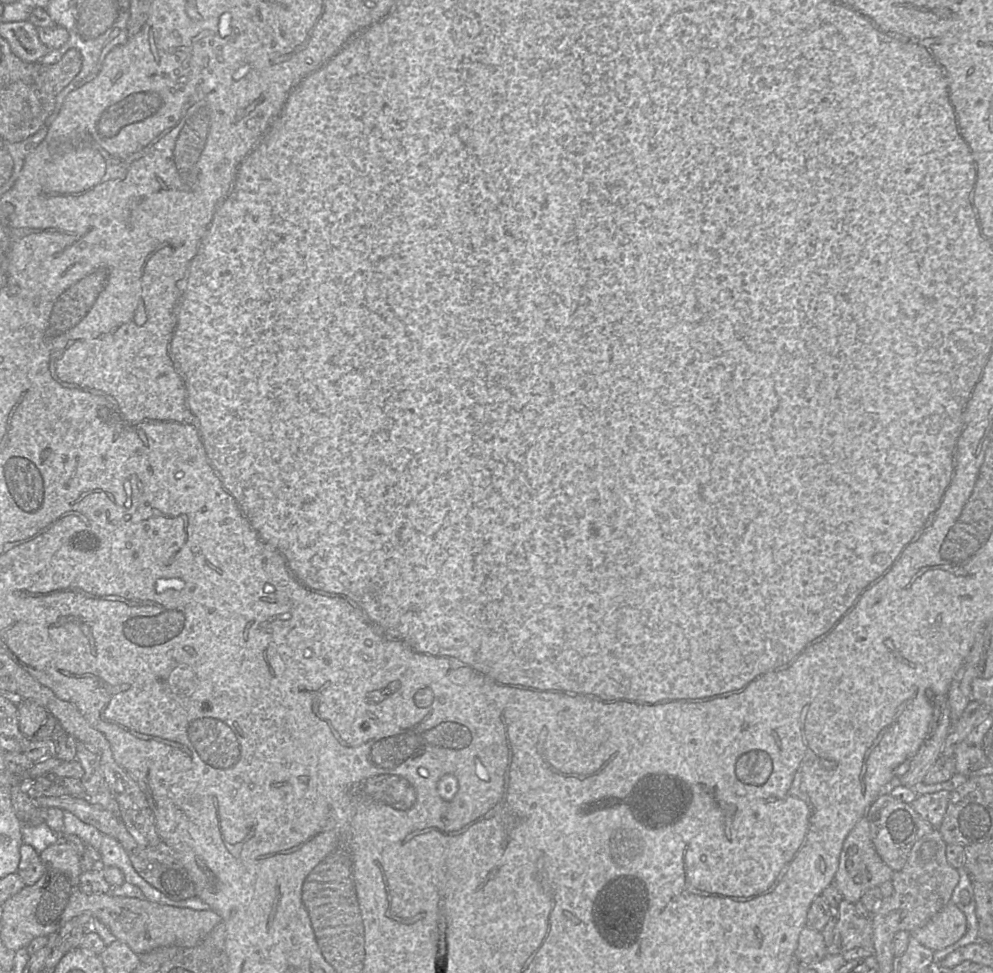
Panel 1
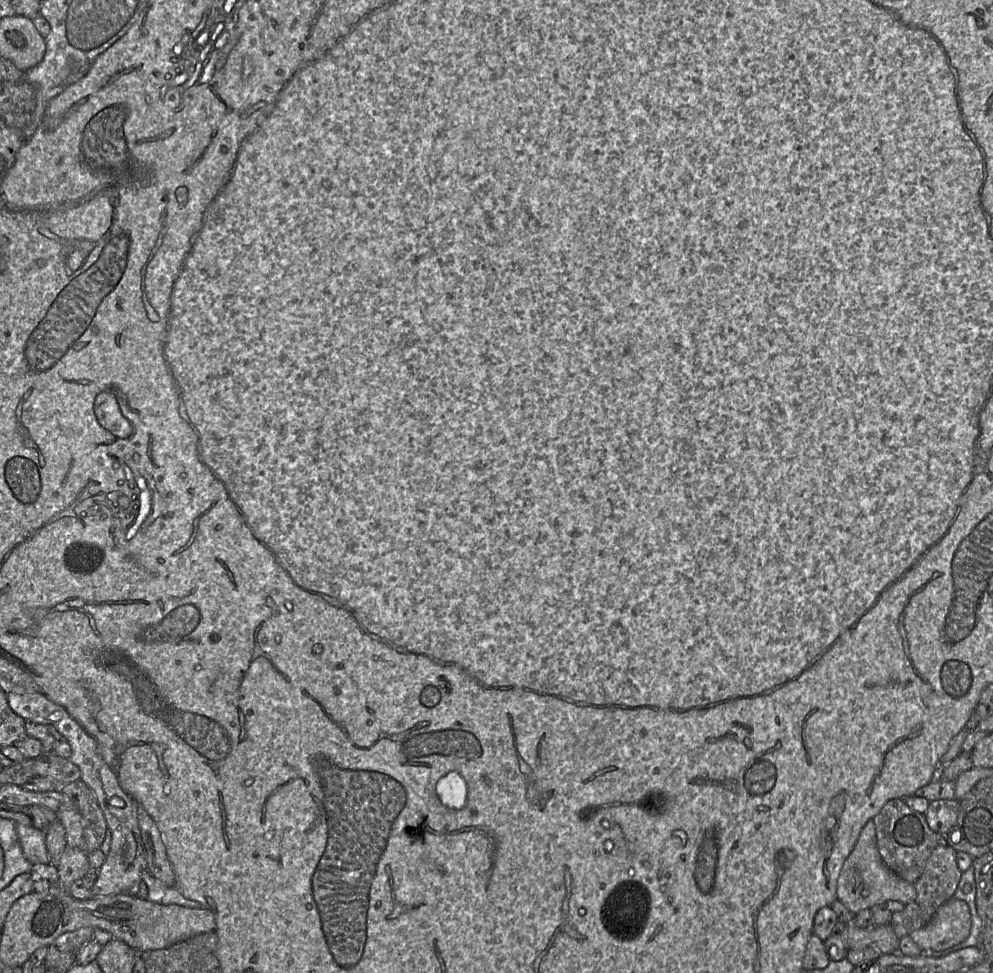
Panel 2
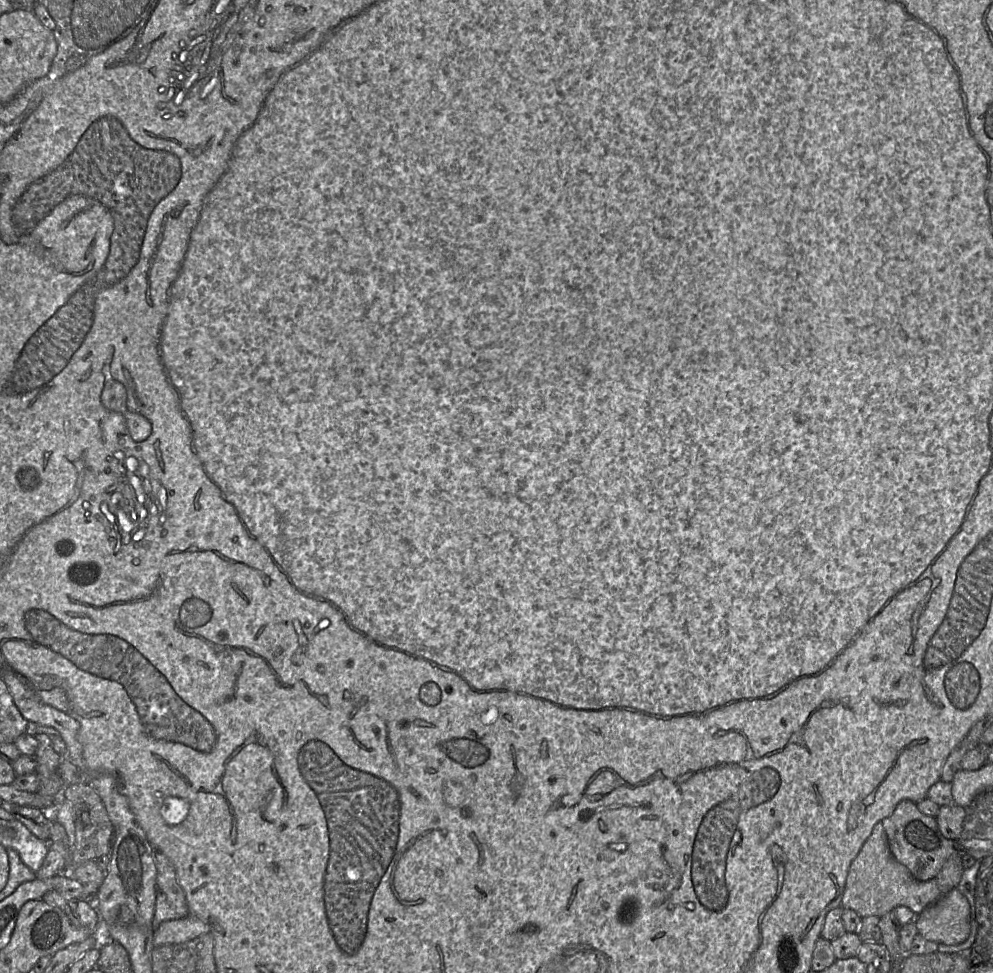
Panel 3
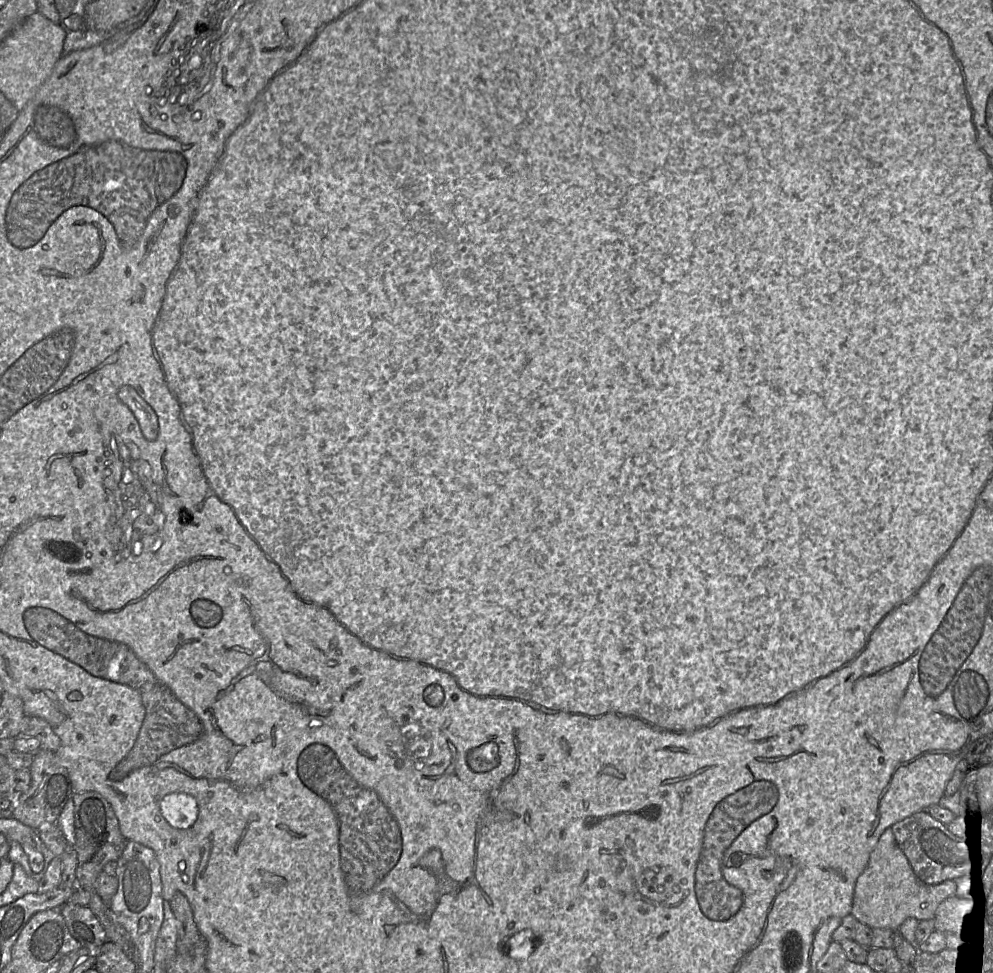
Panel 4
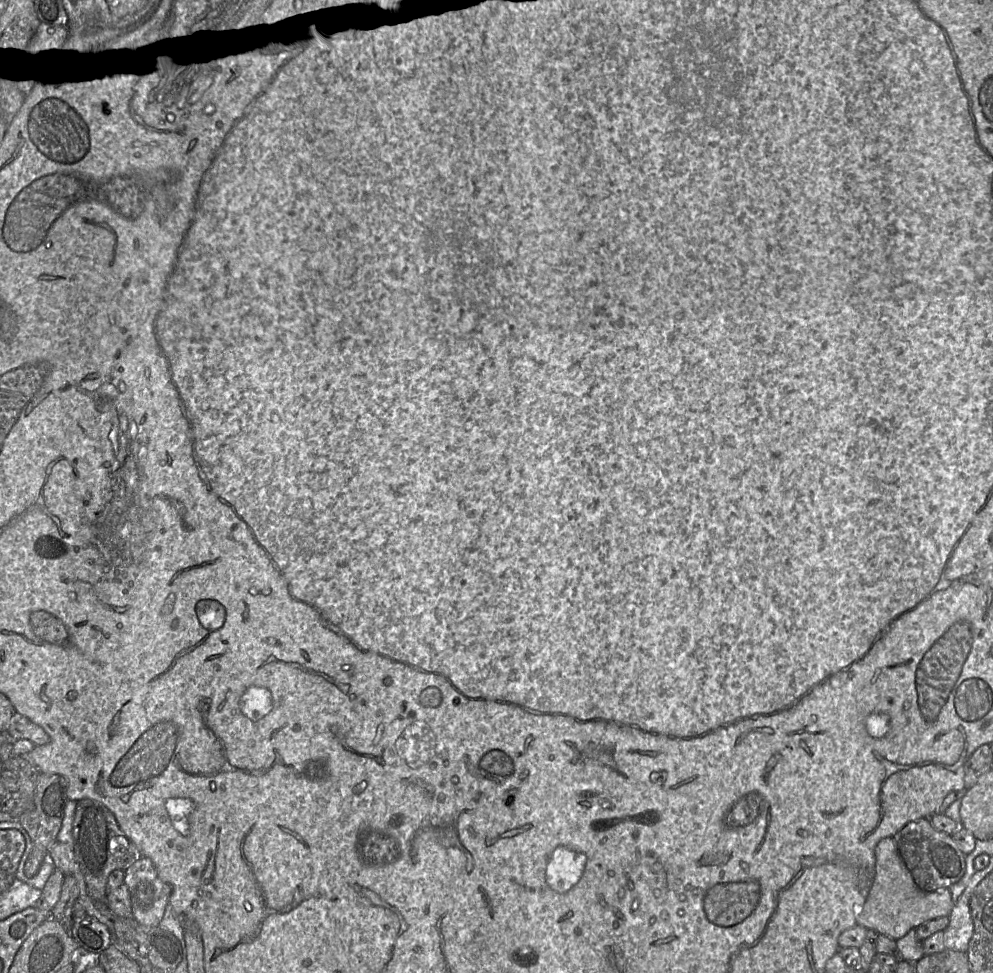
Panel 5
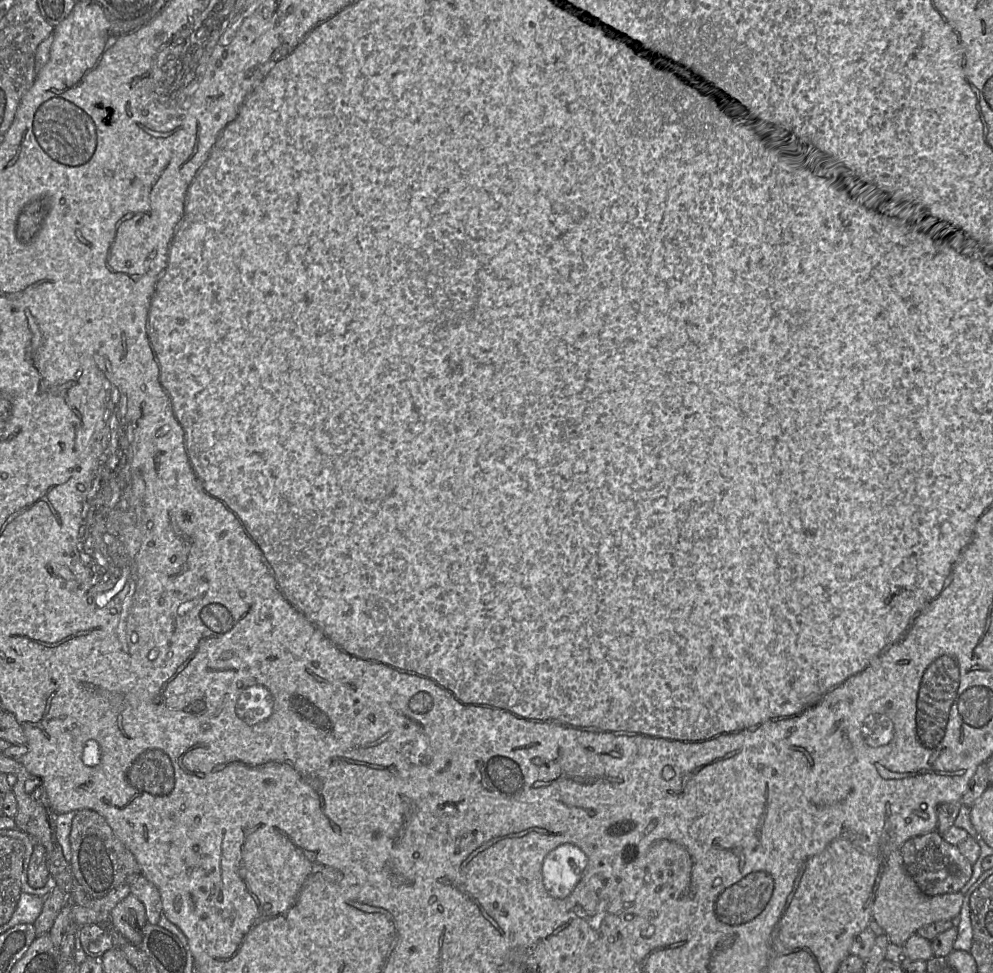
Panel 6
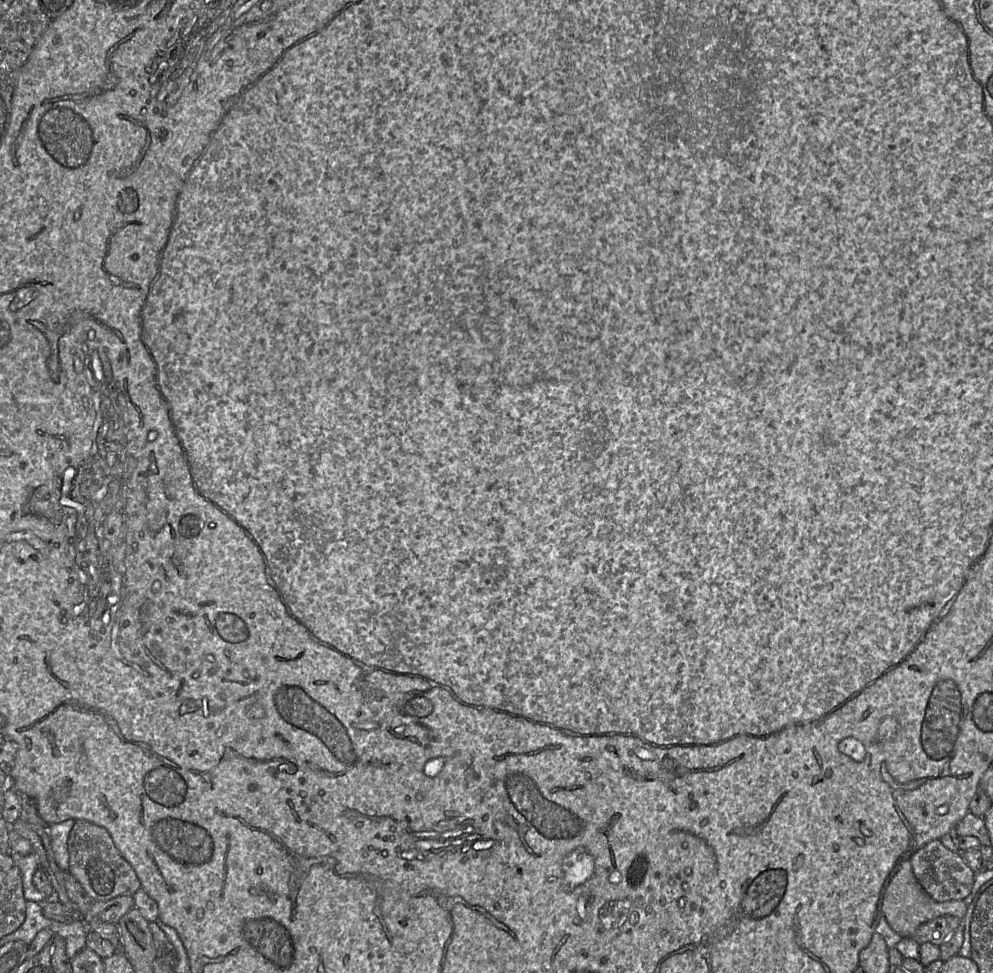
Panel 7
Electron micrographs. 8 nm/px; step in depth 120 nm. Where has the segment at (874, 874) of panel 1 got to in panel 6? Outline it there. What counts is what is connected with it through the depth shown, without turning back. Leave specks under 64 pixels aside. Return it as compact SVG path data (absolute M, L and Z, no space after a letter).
M900 850L888 856L872 907L872 919L885 931L890 943L903 946L918 929L939 921L957 921L964 901L961 892L927 896L908 873Z

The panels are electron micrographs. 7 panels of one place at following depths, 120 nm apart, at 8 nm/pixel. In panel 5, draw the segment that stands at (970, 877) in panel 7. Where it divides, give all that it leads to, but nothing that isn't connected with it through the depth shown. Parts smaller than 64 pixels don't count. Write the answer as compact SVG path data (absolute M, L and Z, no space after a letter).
M928 818L909 822L893 838L901 858L920 889L931 892L950 888L963 877L966 870L965 855L952 836L935 829Z

